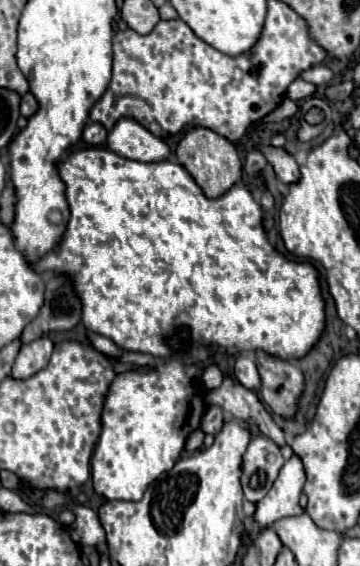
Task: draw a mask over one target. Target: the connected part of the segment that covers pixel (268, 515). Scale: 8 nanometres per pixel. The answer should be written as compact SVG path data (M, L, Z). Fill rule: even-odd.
M292 454L290 460L282 466L278 480L262 498L262 502L256 504L254 520L260 526L270 526L270 522L276 522L278 518L284 518L286 514L302 514L304 510L298 506L298 498L302 494L306 482L306 472L302 466L300 456Z

